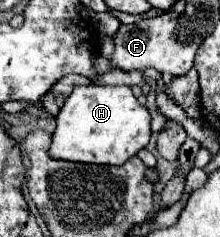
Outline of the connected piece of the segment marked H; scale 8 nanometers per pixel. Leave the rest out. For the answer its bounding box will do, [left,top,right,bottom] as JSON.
[49,85,151,165]

